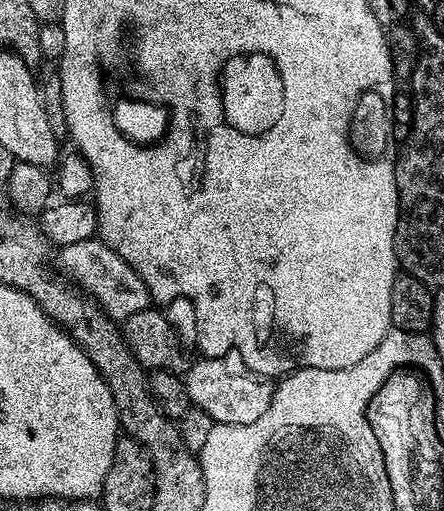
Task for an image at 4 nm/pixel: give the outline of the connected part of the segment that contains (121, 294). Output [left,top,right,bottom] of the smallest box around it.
[57,236,153,324]

